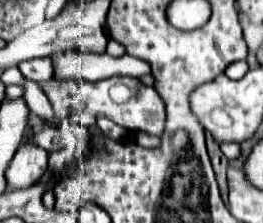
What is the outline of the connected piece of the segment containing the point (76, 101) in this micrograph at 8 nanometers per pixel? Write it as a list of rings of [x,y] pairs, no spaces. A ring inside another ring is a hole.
[[[52,77],[44,85],[40,85],[52,109],[58,117],[70,117],[74,113],[84,113],[88,125],[96,125],[98,117],[106,117],[116,125],[128,131],[142,131],[148,135],[162,137],[164,121],[166,121],[166,107],[158,91],[144,85],[140,79],[134,77],[108,77],[100,81],[86,81],[86,79],[56,79]]]

